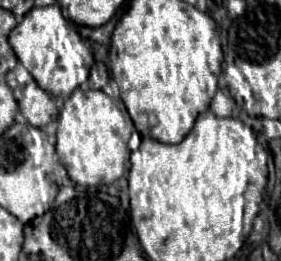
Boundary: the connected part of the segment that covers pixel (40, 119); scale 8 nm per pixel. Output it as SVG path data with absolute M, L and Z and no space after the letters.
M29 82L23 88L19 108L21 108L21 114L27 118L27 122L35 128L43 128L53 118L57 118L57 106L53 98L45 90L41 90L37 82Z

